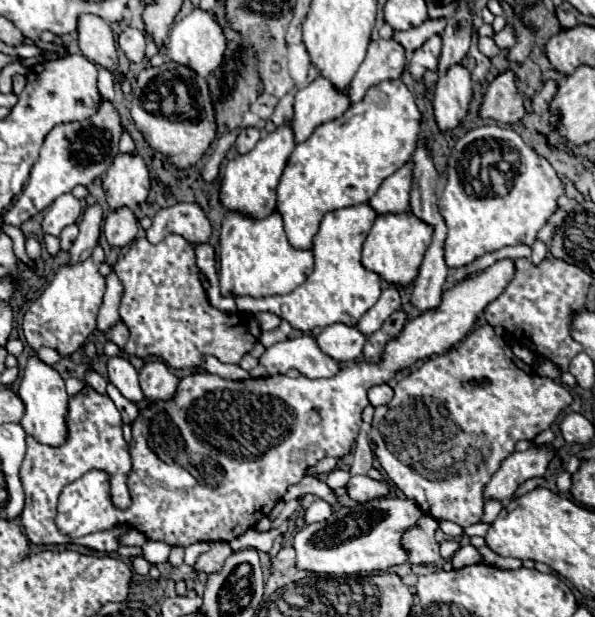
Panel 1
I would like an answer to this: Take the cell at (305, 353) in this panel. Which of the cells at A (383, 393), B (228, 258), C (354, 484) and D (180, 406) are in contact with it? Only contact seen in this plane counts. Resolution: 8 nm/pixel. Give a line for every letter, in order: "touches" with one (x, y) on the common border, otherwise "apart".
A: apart
B: apart
C: apart
D: touches (320, 377)

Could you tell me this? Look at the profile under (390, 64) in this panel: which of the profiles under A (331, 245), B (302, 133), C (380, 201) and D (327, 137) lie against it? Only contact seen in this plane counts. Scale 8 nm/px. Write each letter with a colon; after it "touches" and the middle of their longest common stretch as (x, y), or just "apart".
A: apart
B: touches (349, 95)
C: apart
D: touches (374, 85)

